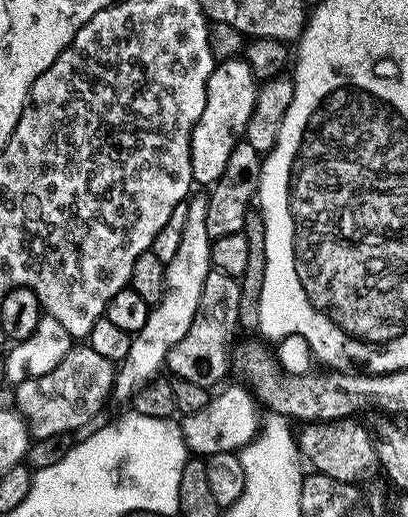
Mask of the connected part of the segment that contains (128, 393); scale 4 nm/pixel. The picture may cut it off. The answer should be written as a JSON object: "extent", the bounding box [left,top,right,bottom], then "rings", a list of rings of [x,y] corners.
{"extent":[112,203,212,401],"rings":[[[188,203],[184,238],[180,238],[180,247],[176,250],[172,262],[166,264],[166,289],[162,300],[151,307],[148,322],[144,322],[144,327],[131,335],[128,354],[117,365],[114,373],[112,396],[115,401],[133,401],[134,396],[161,373],[158,371],[166,368],[166,359],[172,346],[176,346],[176,342],[180,342],[180,338],[188,334],[188,326],[192,326],[192,318],[196,318],[196,310],[200,306],[200,290],[204,290],[204,278],[208,278],[212,271],[211,243],[205,203]]]}

